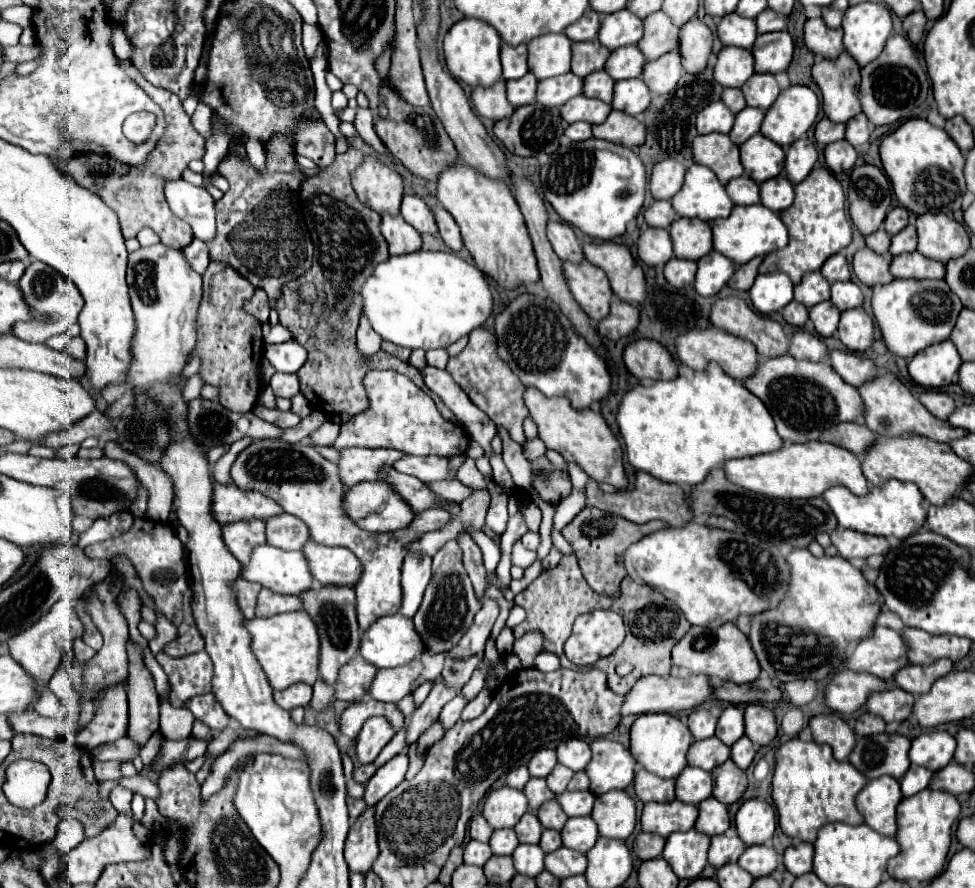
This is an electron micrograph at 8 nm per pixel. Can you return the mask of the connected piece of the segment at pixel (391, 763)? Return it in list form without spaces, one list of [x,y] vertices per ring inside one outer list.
[[[398,754],[392,760],[388,760],[366,784],[364,788],[364,800],[368,806],[374,806],[380,802],[390,790],[394,790],[402,780],[408,770],[408,756]]]

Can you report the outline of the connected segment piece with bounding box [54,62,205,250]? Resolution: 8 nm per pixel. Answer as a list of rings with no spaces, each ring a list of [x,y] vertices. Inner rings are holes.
[[[120,62],[120,64],[144,88],[144,92],[158,106],[162,106],[166,120],[168,120],[168,130],[166,130],[164,138],[158,142],[158,146],[154,148],[154,152],[150,154],[148,164],[142,168],[130,168],[110,156],[100,156],[100,154],[90,154],[90,156],[76,154],[72,160],[56,158],[54,162],[64,174],[72,176],[80,186],[96,192],[118,214],[124,238],[136,238],[138,230],[152,228],[160,236],[160,242],[164,246],[182,250],[192,242],[192,228],[190,228],[190,224],[182,222],[180,218],[176,218],[170,212],[162,186],[164,186],[164,180],[178,180],[182,170],[188,168],[188,162],[203,158],[205,145],[202,145],[202,136],[194,134],[194,126],[190,126],[190,116],[184,112],[178,98],[166,98],[172,94],[166,94],[166,90],[148,84],[148,80],[144,80],[144,76],[130,62]]]

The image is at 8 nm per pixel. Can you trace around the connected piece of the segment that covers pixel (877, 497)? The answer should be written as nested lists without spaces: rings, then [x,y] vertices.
[[[888,480],[888,484],[884,484],[882,488],[872,488],[870,494],[866,496],[856,496],[844,486],[834,486],[824,492],[824,500],[836,514],[838,524],[842,528],[850,528],[850,530],[874,534],[874,536],[884,536],[884,538],[912,536],[918,528],[924,526],[926,512],[928,512],[926,500],[922,492],[916,488],[916,484],[900,482],[900,480]]]

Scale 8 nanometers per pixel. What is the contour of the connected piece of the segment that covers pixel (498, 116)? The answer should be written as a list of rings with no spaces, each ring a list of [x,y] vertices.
[[[504,78],[498,80],[490,88],[480,88],[480,86],[474,88],[472,90],[472,104],[480,116],[490,118],[494,122],[502,120],[506,116],[512,116],[512,112],[514,112],[512,104],[506,100]]]

